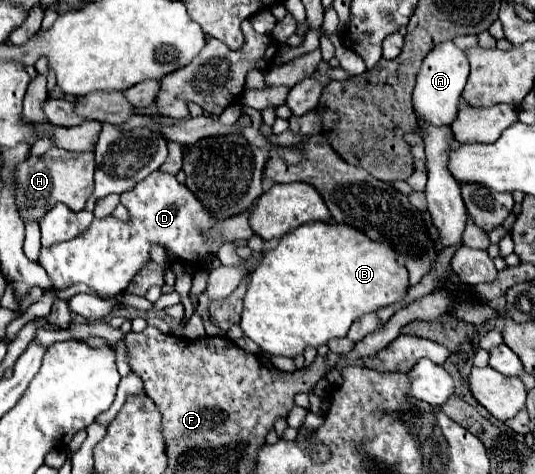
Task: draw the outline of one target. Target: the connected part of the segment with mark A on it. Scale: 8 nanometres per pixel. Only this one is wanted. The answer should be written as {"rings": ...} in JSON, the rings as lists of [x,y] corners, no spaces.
{"rings":[[[446,41],[434,47],[416,77],[416,87],[412,93],[412,105],[420,121],[430,121],[430,125],[452,125],[458,115],[458,101],[464,91],[468,79],[468,59],[462,49],[458,49],[452,41]]]}

